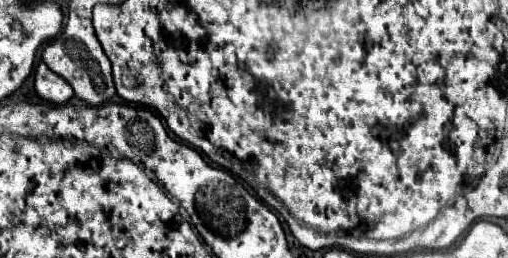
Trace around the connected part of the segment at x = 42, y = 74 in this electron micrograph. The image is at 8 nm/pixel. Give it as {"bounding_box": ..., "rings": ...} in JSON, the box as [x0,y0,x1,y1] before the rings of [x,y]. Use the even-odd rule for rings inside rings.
{"bounding_box":[35,62,73,104],"rings":[[[43,62],[35,70],[35,90],[41,98],[53,104],[65,104],[73,98],[73,90],[67,86],[67,80],[59,78],[59,74],[49,70],[49,66]]]}

